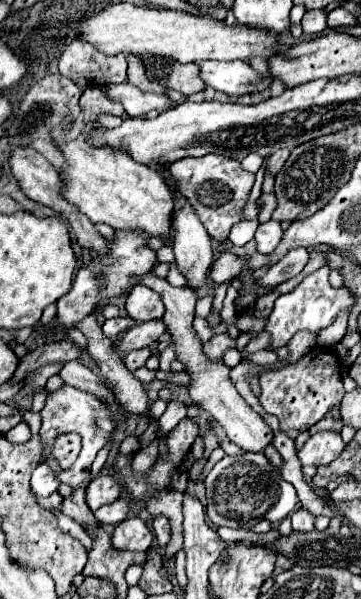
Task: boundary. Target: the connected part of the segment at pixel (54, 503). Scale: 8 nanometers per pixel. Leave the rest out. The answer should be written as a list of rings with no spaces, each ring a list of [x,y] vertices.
[[[51,493],[49,497],[37,497],[37,495],[35,495],[35,499],[37,499],[37,503],[39,503],[41,507],[45,507],[45,509],[59,509],[63,497],[61,497],[59,493]]]

